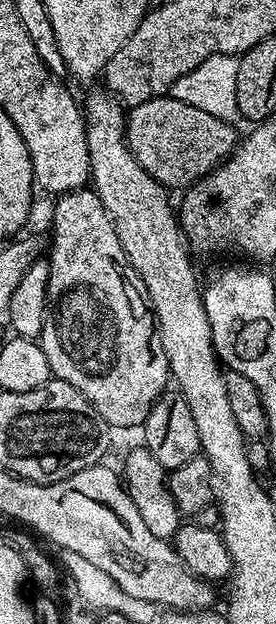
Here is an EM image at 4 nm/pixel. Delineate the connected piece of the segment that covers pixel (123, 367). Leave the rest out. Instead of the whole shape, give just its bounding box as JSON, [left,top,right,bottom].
[37,191,171,428]

